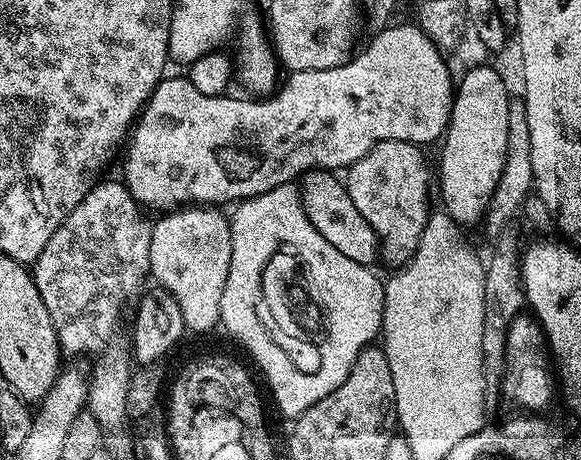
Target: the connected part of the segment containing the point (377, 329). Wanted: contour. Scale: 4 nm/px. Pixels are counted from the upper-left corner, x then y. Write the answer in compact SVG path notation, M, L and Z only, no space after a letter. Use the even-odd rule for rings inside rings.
M293 183L284 186L276 186L276 190L268 190L259 196L253 196L247 200L241 201L237 205L238 208L229 217L230 221L230 237L232 238L232 262L228 270L228 282L224 286L224 294L220 298L220 324L226 332L234 340L239 340L246 347L248 355L254 359L254 364L260 371L266 375L266 384L270 387L270 392L274 395L274 404L289 418L296 418L304 410L308 410L308 406L312 406L316 402L320 402L320 398L324 398L328 394L332 394L332 390L336 390L336 386L340 386L342 376L350 371L354 364L354 360L358 357L358 353L371 343L370 340L379 335L382 330L382 307L386 301L386 290L383 281L377 280L370 273L367 265L352 262L352 258L344 258L344 254L340 254L340 250L336 250L336 246L332 246L332 242L324 242L323 235L320 230L316 230L316 226L312 226L312 222L308 222L306 212L302 209L302 198L299 189ZM280 242L288 242L289 245L295 245L301 251L301 256L305 257L308 266L307 282L309 289L314 293L317 300L324 302L325 308L330 311L328 319L332 325L329 341L325 343L324 359L321 362L321 371L315 373L301 373L291 369L291 361L284 359L282 352L278 352L270 348L271 337L267 335L260 322L255 321L256 317L256 286L258 285L258 275L264 266L264 258L268 258L271 249ZM338 304L359 304L362 312L366 316L362 316L357 320L354 316L349 316L346 312L338 312Z

